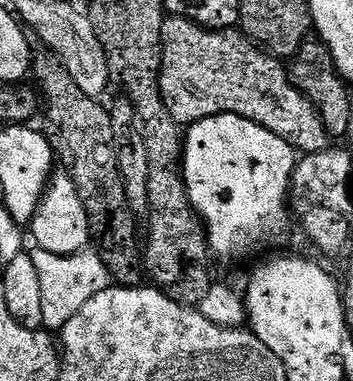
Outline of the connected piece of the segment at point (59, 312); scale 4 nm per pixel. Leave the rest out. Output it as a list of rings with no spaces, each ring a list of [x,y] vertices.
[[[39,249],[31,252],[34,269],[38,273],[38,285],[41,286],[42,317],[44,327],[59,329],[90,301],[90,297],[98,297],[110,286],[108,270],[100,257],[99,250],[85,249],[73,255],[54,255]]]

